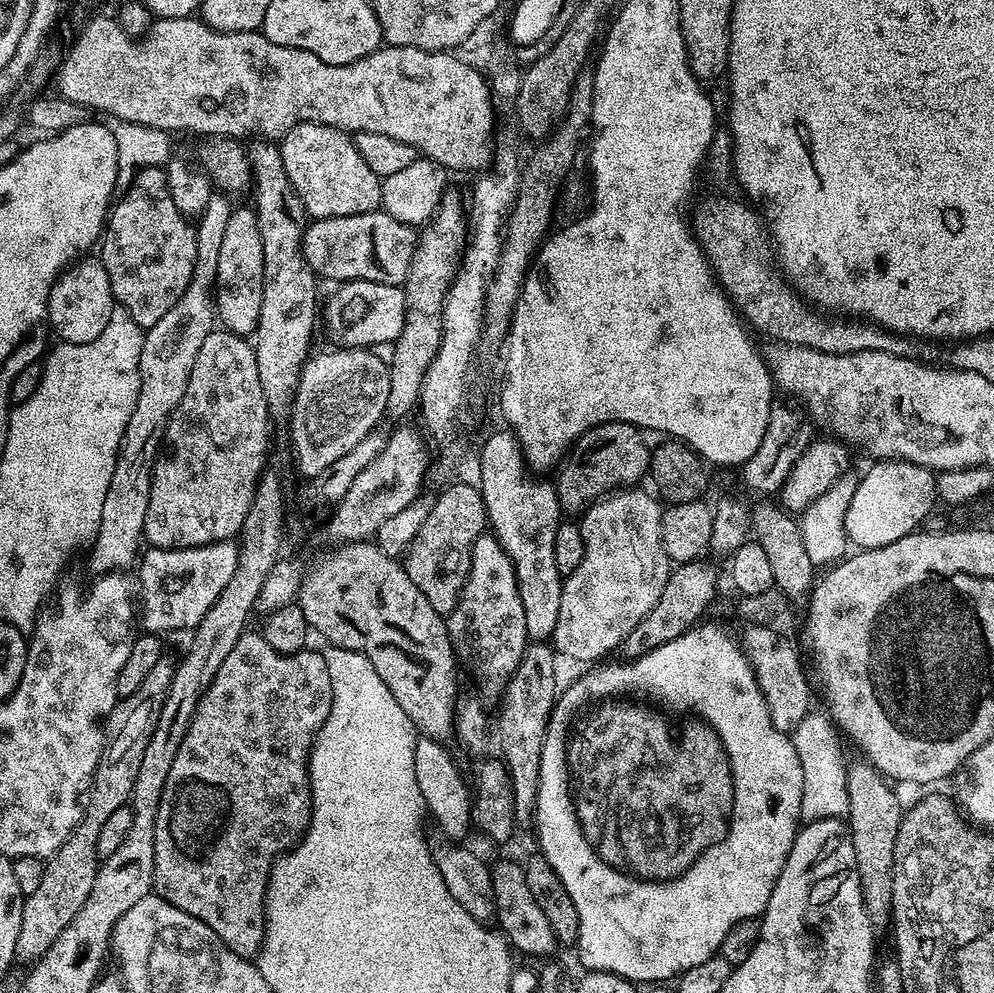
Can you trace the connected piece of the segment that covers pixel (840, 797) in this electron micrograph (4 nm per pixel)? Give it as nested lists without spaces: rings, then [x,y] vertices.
[[[809,711],[802,722],[790,735],[794,750],[798,752],[798,762],[802,762],[802,806],[801,817],[805,821],[822,818],[844,818],[848,814],[848,777],[849,761],[844,760],[844,748],[840,745],[841,733],[835,723],[823,711]]]

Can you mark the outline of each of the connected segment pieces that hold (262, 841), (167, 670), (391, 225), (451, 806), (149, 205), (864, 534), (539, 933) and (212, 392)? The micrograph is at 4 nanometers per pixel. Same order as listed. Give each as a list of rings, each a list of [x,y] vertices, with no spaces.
[[[245,631],[238,638],[234,650],[226,657],[226,662],[218,666],[218,674],[214,674],[214,682],[202,694],[198,706],[194,710],[194,718],[190,722],[190,730],[186,730],[186,738],[182,738],[182,746],[178,746],[178,754],[170,766],[170,774],[166,777],[166,786],[162,790],[162,802],[158,802],[158,818],[154,822],[154,892],[166,902],[178,906],[178,910],[186,910],[198,922],[210,926],[214,934],[234,954],[252,958],[259,953],[264,941],[264,891],[268,885],[268,875],[272,865],[284,855],[293,844],[299,842],[308,828],[312,817],[312,793],[308,786],[308,756],[312,753],[312,743],[316,734],[326,722],[332,705],[332,687],[330,686],[330,670],[326,670],[326,658],[323,651],[310,652],[303,650],[296,653],[280,653],[266,642],[259,631]]]
[[[163,658],[155,663],[150,674],[143,679],[142,686],[129,697],[117,699],[111,714],[103,721],[104,753],[92,775],[88,799],[84,802],[84,816],[78,826],[74,826],[70,838],[62,842],[53,856],[47,857],[42,870],[42,882],[34,889],[34,894],[24,898],[16,948],[17,961],[35,962],[42,954],[46,954],[46,950],[54,946],[54,938],[58,938],[58,934],[66,930],[70,918],[74,918],[74,914],[82,910],[82,902],[86,902],[90,889],[94,887],[98,867],[98,834],[102,832],[102,826],[106,826],[110,814],[125,807],[132,799],[142,754],[150,742],[150,734],[154,734],[154,726],[158,726],[158,714],[162,710],[162,702],[166,702],[166,694],[174,678],[176,664],[168,660]]]
[[[383,210],[313,219],[304,230],[304,257],[321,281],[365,280],[403,286],[410,274],[417,239],[413,225],[398,222]]]
[[[428,737],[417,739],[414,754],[414,776],[418,788],[422,791],[425,809],[429,817],[434,818],[437,831],[452,842],[461,843],[468,832],[471,833],[472,823],[472,792],[464,782],[464,778],[451,754],[441,741]]]
[[[163,167],[142,169],[132,184],[123,189],[122,195],[111,205],[98,252],[99,248],[98,259],[110,278],[113,301],[123,312],[130,314],[140,328],[146,330],[154,326],[154,322],[158,322],[158,318],[162,318],[162,314],[182,298],[186,286],[190,286],[196,265],[196,230],[193,221],[174,206]]]
[[[882,460],[859,477],[859,484],[846,510],[847,538],[857,549],[881,548],[917,531],[933,511],[936,476],[929,469],[905,460]]]
[[[500,860],[497,864],[491,865],[493,878],[493,900],[496,907],[495,923],[500,923],[500,928],[504,931],[504,936],[513,944],[511,947],[517,953],[525,952],[523,955],[528,958],[548,958],[553,955],[552,951],[558,948],[558,941],[554,934],[550,921],[546,914],[542,914],[542,909],[538,907],[538,902],[534,902],[534,894],[530,894],[530,885],[526,883],[526,874],[524,873],[524,864],[516,860]]]
[[[213,330],[206,338],[206,342],[202,342],[202,346],[198,349],[194,370],[190,370],[190,382],[186,382],[186,394],[182,394],[182,402],[178,402],[178,406],[166,426],[160,454],[156,457],[152,467],[150,506],[146,506],[143,539],[154,548],[201,548],[207,544],[239,537],[242,526],[246,522],[246,514],[250,514],[250,502],[254,502],[254,490],[258,486],[258,478],[269,463],[268,424],[270,425],[270,417],[266,398],[262,394],[262,378],[258,378],[258,362],[251,343],[245,337],[236,336],[227,330]]]

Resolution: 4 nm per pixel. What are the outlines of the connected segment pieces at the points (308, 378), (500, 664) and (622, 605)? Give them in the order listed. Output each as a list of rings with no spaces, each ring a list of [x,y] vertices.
[[[367,348],[335,349],[337,352],[324,352],[321,356],[313,355],[304,364],[300,372],[300,381],[296,391],[296,401],[290,409],[290,425],[292,424],[292,456],[300,467],[305,478],[322,476],[324,471],[338,458],[350,454],[366,434],[377,427],[376,424],[386,416],[386,398],[390,398],[390,374],[388,364],[378,358]]]
[[[485,534],[474,542],[472,551],[472,565],[468,581],[460,592],[460,600],[454,606],[454,610],[446,617],[448,636],[452,640],[452,651],[456,653],[457,661],[468,667],[468,672],[481,684],[484,689],[478,693],[479,699],[484,702],[499,701],[503,696],[518,662],[524,656],[524,652],[530,642],[526,630],[526,613],[522,611],[522,598],[518,598],[518,582],[514,574],[514,566],[510,562],[510,554],[502,550],[495,536]]]
[[[636,486],[627,490],[617,490],[605,496],[604,499],[589,504],[583,515],[579,517],[578,523],[582,530],[586,554],[582,558],[578,570],[574,570],[574,574],[563,577],[562,606],[558,610],[558,626],[554,626],[550,637],[555,651],[561,657],[564,655],[569,656],[572,660],[592,660],[588,662],[603,661],[605,658],[608,658],[603,658],[603,656],[610,655],[612,651],[615,653],[619,649],[620,644],[626,638],[626,634],[630,634],[630,630],[634,630],[634,626],[638,626],[638,622],[642,622],[642,618],[646,618],[646,614],[650,614],[650,610],[654,610],[654,602],[658,602],[658,598],[662,598],[662,590],[666,586],[666,578],[670,571],[670,561],[666,550],[662,546],[662,518],[664,517],[664,508],[662,507],[661,501],[651,491],[648,491],[648,493],[639,492],[640,490]]]

